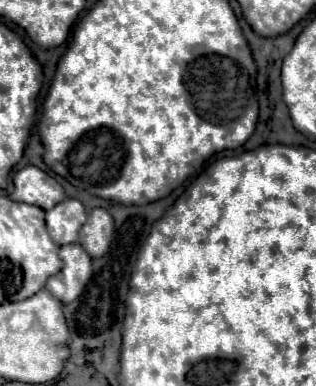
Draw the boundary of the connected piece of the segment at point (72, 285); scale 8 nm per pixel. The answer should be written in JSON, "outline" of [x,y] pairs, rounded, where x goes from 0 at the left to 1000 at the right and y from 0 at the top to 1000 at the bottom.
{"outline":[[[250,630],[199,635],[187,650],[199,697],[149,723],[142,749],[161,754],[193,785],[237,780],[288,723],[288,666]]]}

